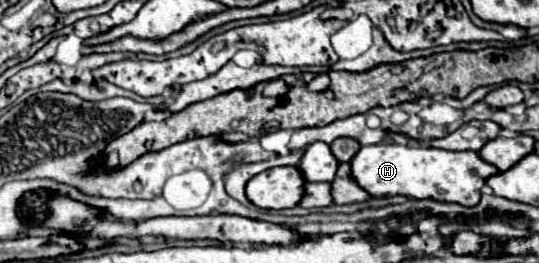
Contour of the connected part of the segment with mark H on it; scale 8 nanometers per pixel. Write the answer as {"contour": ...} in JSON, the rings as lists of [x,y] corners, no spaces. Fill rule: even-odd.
{"contour":[[[371,144],[361,146],[351,158],[353,180],[371,196],[411,196],[411,198],[435,198],[443,202],[457,202],[463,206],[475,206],[481,198],[481,188],[491,174],[497,174],[495,166],[483,162],[477,152],[449,152],[423,146],[401,144]]]}

